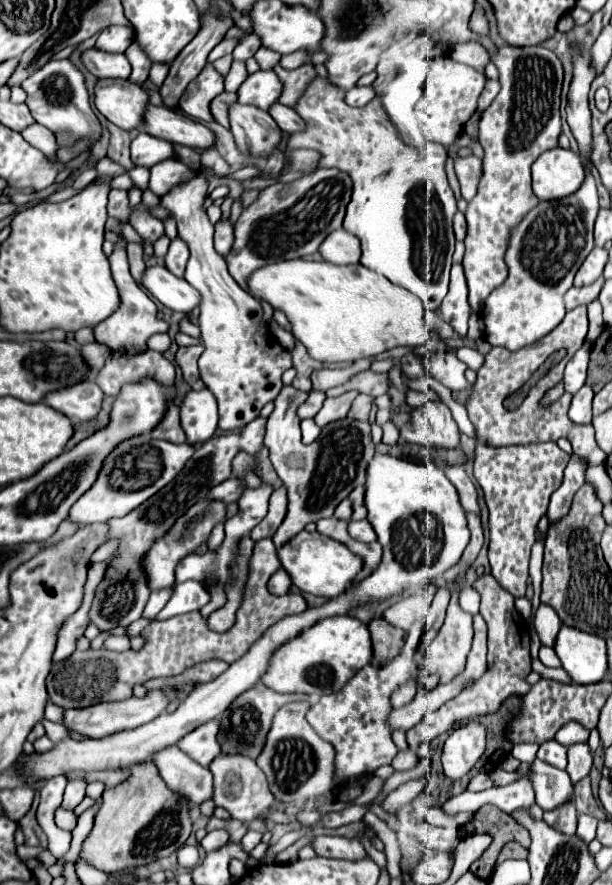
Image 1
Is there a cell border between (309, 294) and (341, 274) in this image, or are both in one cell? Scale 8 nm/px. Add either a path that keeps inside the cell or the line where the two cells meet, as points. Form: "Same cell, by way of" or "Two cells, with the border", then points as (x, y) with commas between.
Same cell, by way of (325, 285)

